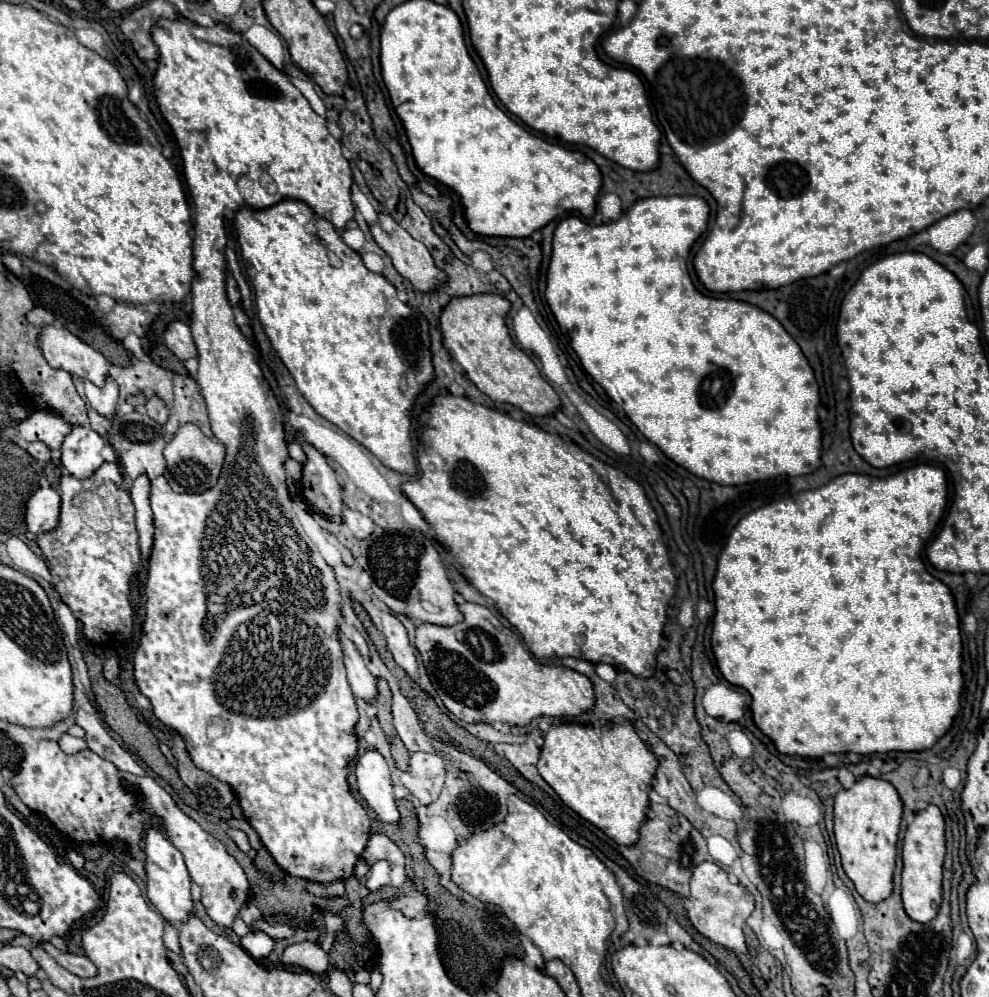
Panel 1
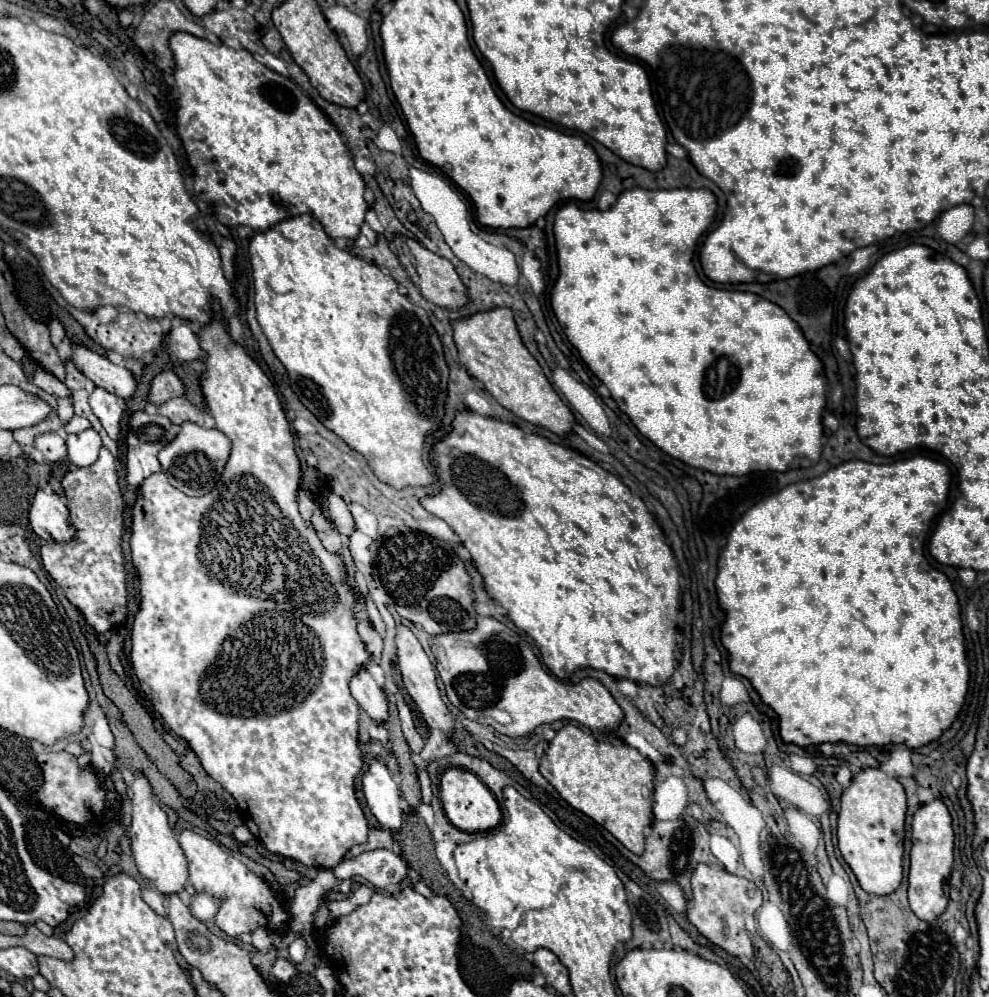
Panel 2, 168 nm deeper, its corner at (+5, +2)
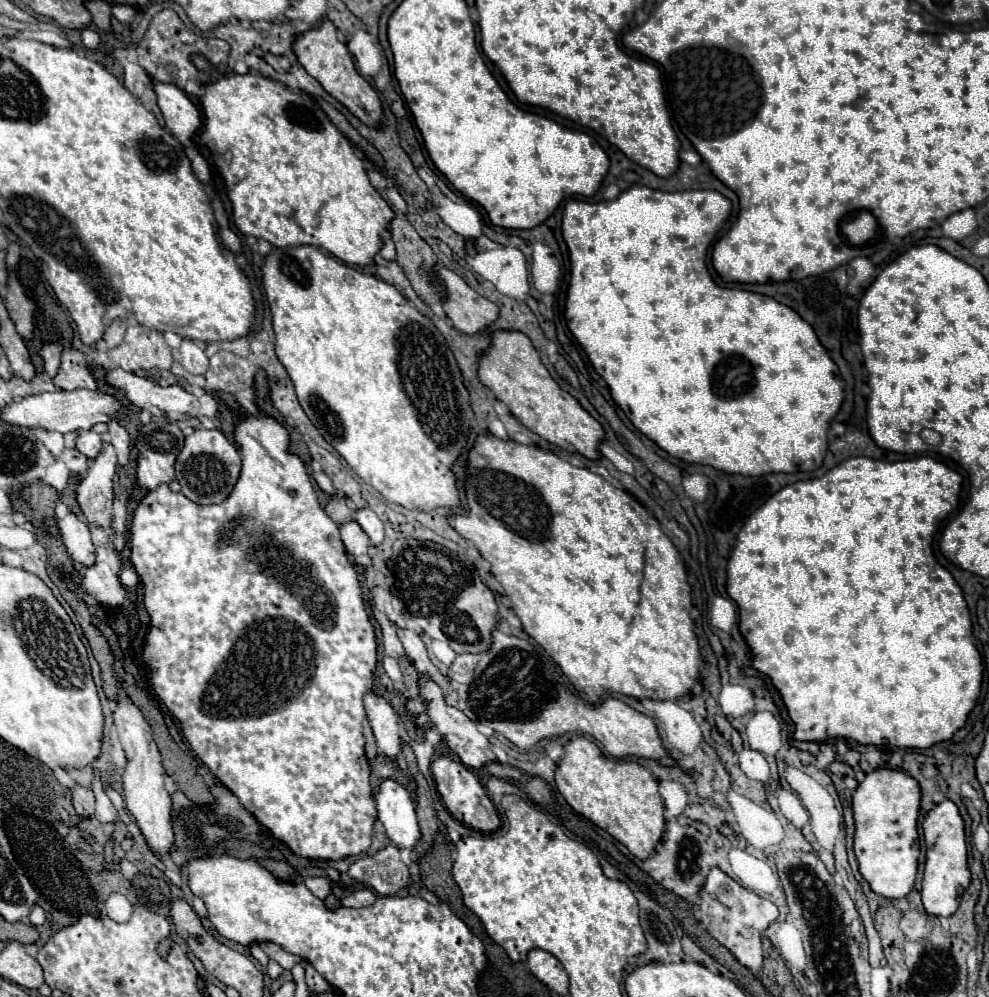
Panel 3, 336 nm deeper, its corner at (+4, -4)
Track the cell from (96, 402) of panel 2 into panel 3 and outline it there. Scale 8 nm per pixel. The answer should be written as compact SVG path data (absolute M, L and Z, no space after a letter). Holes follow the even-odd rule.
M109 423L109 437L111 437L111 443L117 451L117 459L119 459L119 465L121 467L127 467L129 463L129 455L131 455L131 449L129 449L129 433L117 423Z

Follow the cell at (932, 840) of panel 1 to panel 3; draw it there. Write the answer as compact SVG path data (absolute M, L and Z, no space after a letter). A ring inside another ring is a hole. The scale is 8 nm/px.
M951 799L935 805L923 821L925 845L927 845L927 863L923 875L923 905L929 915L951 917L959 909L961 895L971 883L971 871L967 865L967 843L965 843L965 825L959 815L957 805Z

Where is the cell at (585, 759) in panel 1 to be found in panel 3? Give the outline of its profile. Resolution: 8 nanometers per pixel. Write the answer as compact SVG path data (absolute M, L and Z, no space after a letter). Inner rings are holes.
M575 737L565 745L565 757L557 765L555 771L555 783L559 793L565 797L565 801L581 815L585 815L589 821L593 821L597 827L605 829L611 837L615 837L619 843L623 843L637 859L647 859L649 853L655 849L655 845L661 841L665 831L665 817L663 817L663 799L659 795L659 783L657 779L639 763L635 761L615 761L603 755L603 751L589 741L587 737Z

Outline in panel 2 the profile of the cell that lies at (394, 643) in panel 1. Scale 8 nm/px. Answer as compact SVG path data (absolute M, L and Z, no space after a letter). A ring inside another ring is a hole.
M400 623L396 625L396 655L398 655L398 667L400 667L400 673L402 673L404 687L410 693L412 701L418 705L418 709L420 709L420 713L422 713L424 721L428 723L428 729L430 729L430 737L426 739L424 749L420 751L420 765L418 765L418 781L420 781L420 787L422 787L422 803L430 803L430 799L432 799L432 781L430 781L428 765L432 761L444 759L444 757L448 757L456 751L454 743L450 741L450 735L452 735L452 729L458 727L458 721L452 717L452 713L448 711L448 707L444 705L444 701L440 697L440 689L436 685L434 665L430 663L428 655L424 653L422 645L412 635L412 631L408 627L400 625Z

